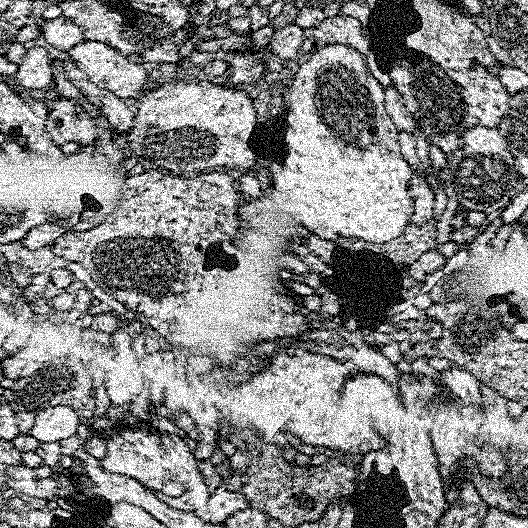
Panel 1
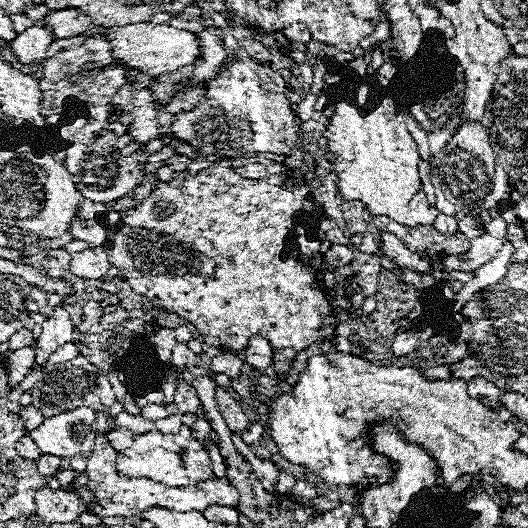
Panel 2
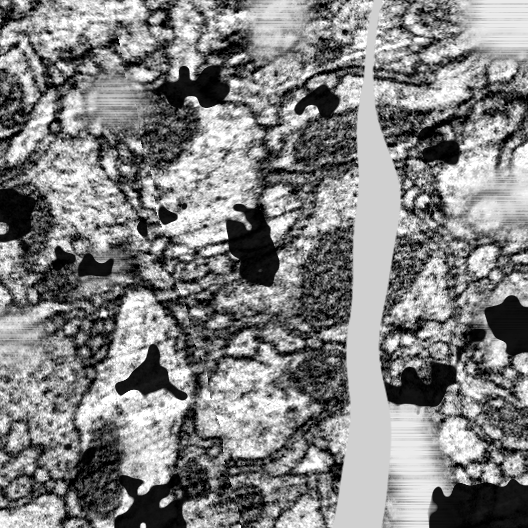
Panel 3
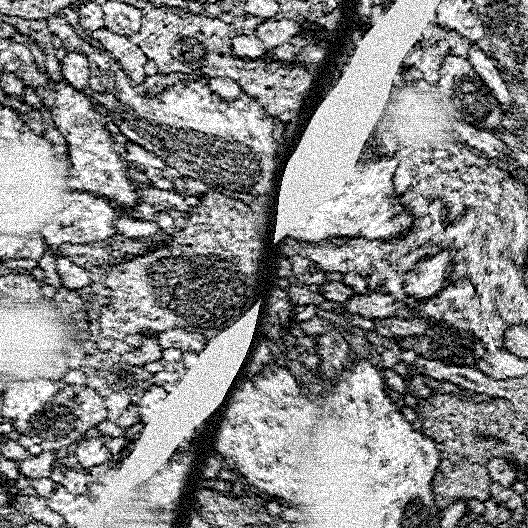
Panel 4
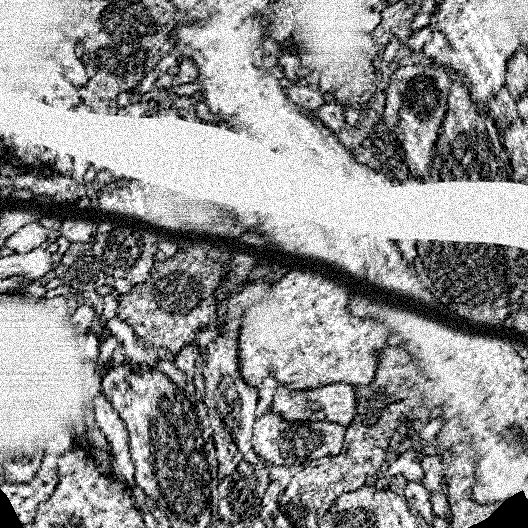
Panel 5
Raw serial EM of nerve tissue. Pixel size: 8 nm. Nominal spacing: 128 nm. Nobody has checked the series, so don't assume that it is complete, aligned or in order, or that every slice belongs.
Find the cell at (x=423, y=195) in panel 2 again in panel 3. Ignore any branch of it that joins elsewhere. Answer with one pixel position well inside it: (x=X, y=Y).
(x=72, y=118)

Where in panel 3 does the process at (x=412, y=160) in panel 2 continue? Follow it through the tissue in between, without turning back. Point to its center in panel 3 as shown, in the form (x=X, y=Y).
(x=201, y=157)

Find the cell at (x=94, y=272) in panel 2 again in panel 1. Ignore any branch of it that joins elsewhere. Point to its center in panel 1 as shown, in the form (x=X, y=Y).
(x=62, y=278)

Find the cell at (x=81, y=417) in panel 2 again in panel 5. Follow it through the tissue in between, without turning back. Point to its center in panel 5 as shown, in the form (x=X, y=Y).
(x=30, y=235)

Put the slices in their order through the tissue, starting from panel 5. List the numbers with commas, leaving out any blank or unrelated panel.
5, 3, 4, 1, 2

